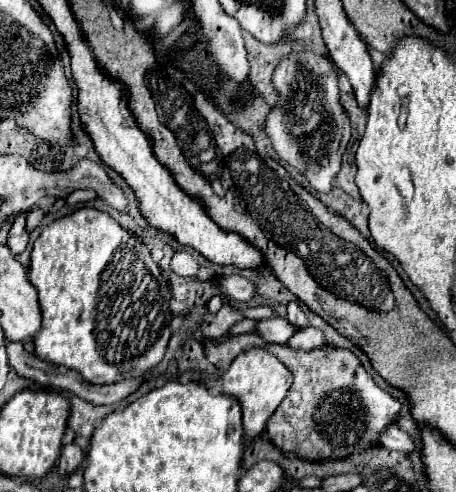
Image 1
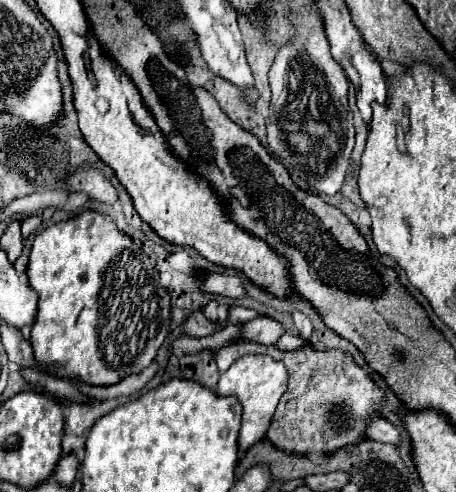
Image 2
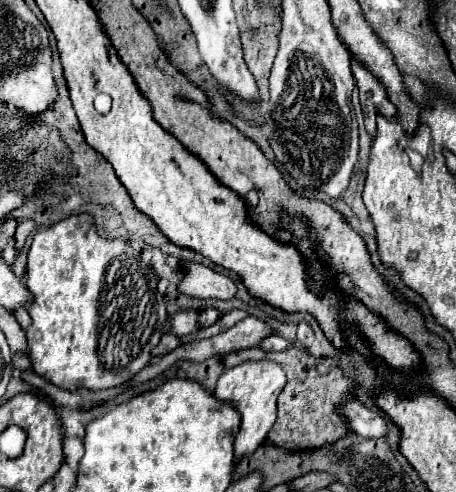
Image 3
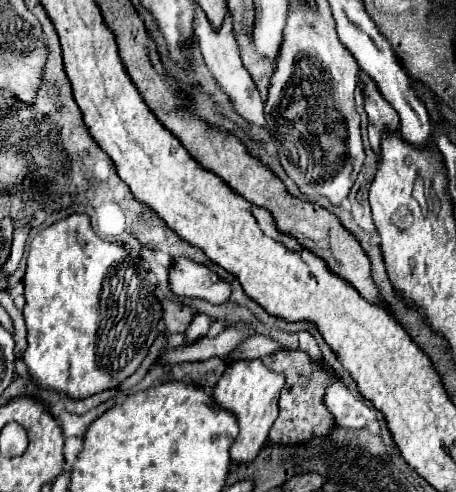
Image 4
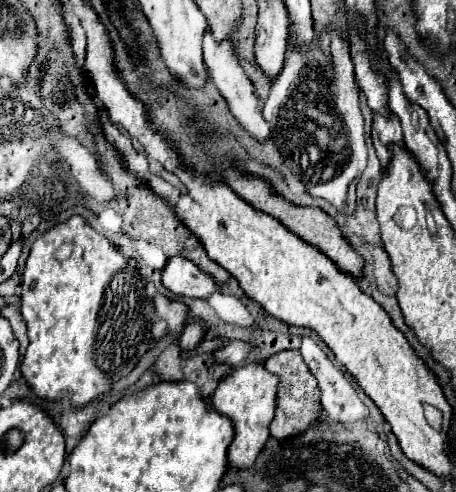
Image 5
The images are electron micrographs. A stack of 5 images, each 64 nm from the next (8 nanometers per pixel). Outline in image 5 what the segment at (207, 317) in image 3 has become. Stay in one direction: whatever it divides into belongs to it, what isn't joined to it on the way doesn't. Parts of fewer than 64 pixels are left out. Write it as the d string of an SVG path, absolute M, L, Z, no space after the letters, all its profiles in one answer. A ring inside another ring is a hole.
M202 320L188 322L186 328L182 330L182 336L180 336L180 348L194 350L202 338L204 338L204 322Z

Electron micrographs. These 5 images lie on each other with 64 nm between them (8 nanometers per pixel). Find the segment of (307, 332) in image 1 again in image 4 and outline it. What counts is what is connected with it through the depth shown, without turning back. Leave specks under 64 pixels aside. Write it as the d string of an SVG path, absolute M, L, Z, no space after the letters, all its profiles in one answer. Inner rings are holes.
M256 334L252 338L248 338L246 342L242 342L242 346L238 350L234 350L228 358L262 358L266 354L272 354L280 348L280 344L268 336L262 336L262 334Z

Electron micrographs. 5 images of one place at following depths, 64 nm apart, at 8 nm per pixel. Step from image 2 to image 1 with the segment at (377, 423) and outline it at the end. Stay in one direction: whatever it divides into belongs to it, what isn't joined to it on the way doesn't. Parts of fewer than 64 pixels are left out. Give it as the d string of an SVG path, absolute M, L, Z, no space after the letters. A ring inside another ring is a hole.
M392 426L388 428L388 432L384 436L380 436L380 442L384 448L390 448L390 450L396 450L396 452L402 452L406 456L410 456L412 452L416 452L416 444L412 440L412 436L408 432L404 432L400 426Z

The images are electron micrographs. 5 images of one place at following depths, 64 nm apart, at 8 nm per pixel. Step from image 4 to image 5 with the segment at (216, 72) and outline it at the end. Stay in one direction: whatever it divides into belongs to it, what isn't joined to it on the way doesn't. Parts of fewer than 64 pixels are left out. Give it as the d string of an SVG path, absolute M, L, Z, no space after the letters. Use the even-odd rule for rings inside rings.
M206 30L204 32L204 64L216 84L216 88L220 90L220 94L226 98L228 102L228 108L230 112L236 116L236 120L254 136L258 138L260 142L264 142L268 136L270 136L270 126L268 122L264 120L262 116L262 100L254 88L254 84L248 80L248 76L244 74L244 68L240 66L238 62L238 56L234 52L234 44L232 40L222 40L222 42L216 42L212 32Z

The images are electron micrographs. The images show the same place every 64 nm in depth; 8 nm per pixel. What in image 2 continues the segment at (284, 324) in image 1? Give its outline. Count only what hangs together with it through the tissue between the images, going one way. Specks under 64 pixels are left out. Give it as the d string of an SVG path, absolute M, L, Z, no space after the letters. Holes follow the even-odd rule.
M256 316L254 320L248 320L244 324L244 330L240 336L254 340L258 344L276 344L282 338L282 334L286 334L286 328L282 322L270 316Z

